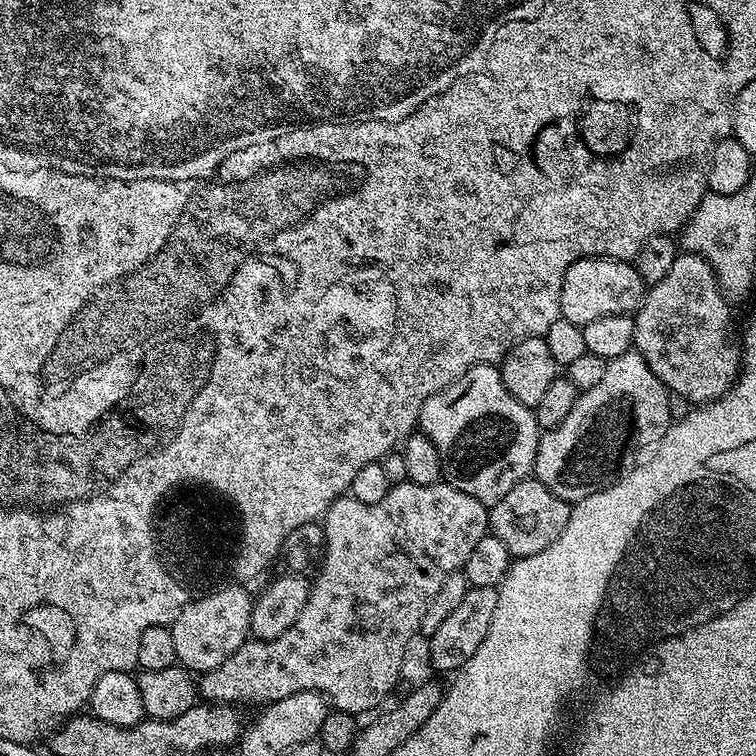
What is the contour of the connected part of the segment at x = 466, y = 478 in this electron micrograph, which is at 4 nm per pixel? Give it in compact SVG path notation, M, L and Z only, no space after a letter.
M475 364L462 378L458 378L450 386L436 392L420 411L419 431L424 432L438 446L438 454L442 458L443 479L452 484L462 494L470 494L470 498L478 498L478 502L489 506L502 502L510 490L518 482L529 479L533 475L538 454L538 442L542 430L536 421L536 413L528 408L502 382L502 374L495 364Z

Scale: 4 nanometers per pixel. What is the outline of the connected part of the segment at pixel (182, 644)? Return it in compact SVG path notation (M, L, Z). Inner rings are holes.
M220 586L192 600L170 625L174 634L176 664L193 674L203 674L222 666L226 658L234 654L249 639L250 614L253 597L248 596L244 586ZM232 587L232 588L224 588Z

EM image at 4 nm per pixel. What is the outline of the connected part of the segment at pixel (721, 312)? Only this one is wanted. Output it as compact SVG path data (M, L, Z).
M681 251L674 258L674 266L662 282L651 285L644 293L644 300L634 313L634 348L654 370L657 378L668 387L673 396L686 398L689 405L703 406L721 400L736 383L742 367L742 348L738 336L732 333L733 305L724 297L712 263L693 252Z

